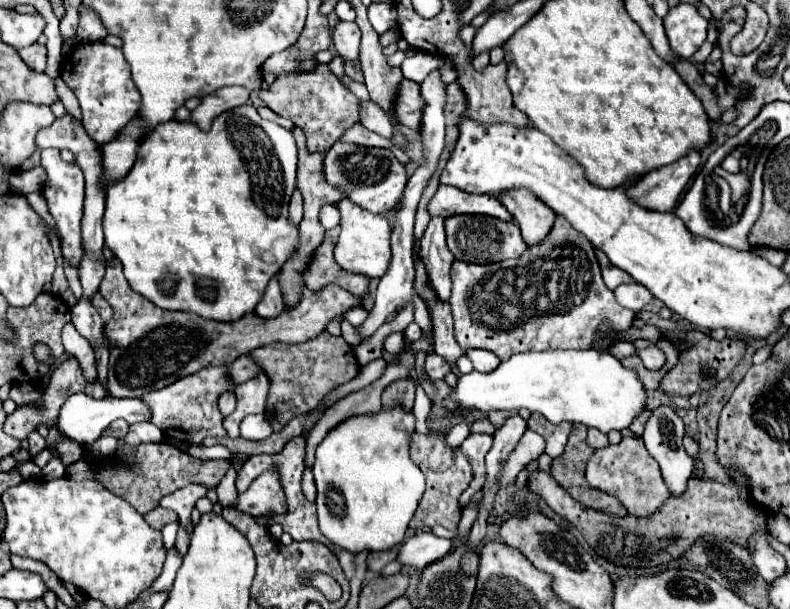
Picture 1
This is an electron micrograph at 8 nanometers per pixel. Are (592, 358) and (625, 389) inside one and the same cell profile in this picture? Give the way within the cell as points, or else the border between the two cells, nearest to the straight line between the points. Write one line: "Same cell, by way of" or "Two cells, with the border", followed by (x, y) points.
Same cell, by way of (607, 377)

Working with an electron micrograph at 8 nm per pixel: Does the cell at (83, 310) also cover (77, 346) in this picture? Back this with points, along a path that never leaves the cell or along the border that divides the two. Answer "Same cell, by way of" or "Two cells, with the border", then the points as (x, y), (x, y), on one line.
Two cells, with the border (70, 322), (75, 325), (77, 331), (89, 341), (91, 347), (95, 350), (97, 378)

